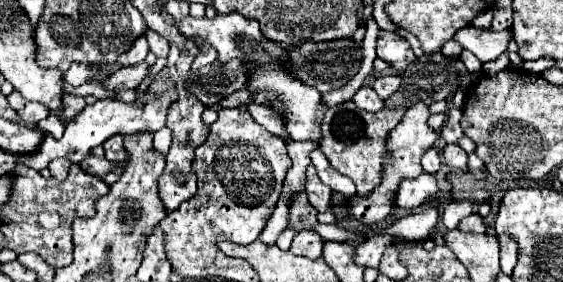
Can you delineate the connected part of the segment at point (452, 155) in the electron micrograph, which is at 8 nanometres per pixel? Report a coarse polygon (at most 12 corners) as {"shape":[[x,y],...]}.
{"shape":[[458,144],[444,148],[444,162],[450,168],[468,168],[468,154]]}

